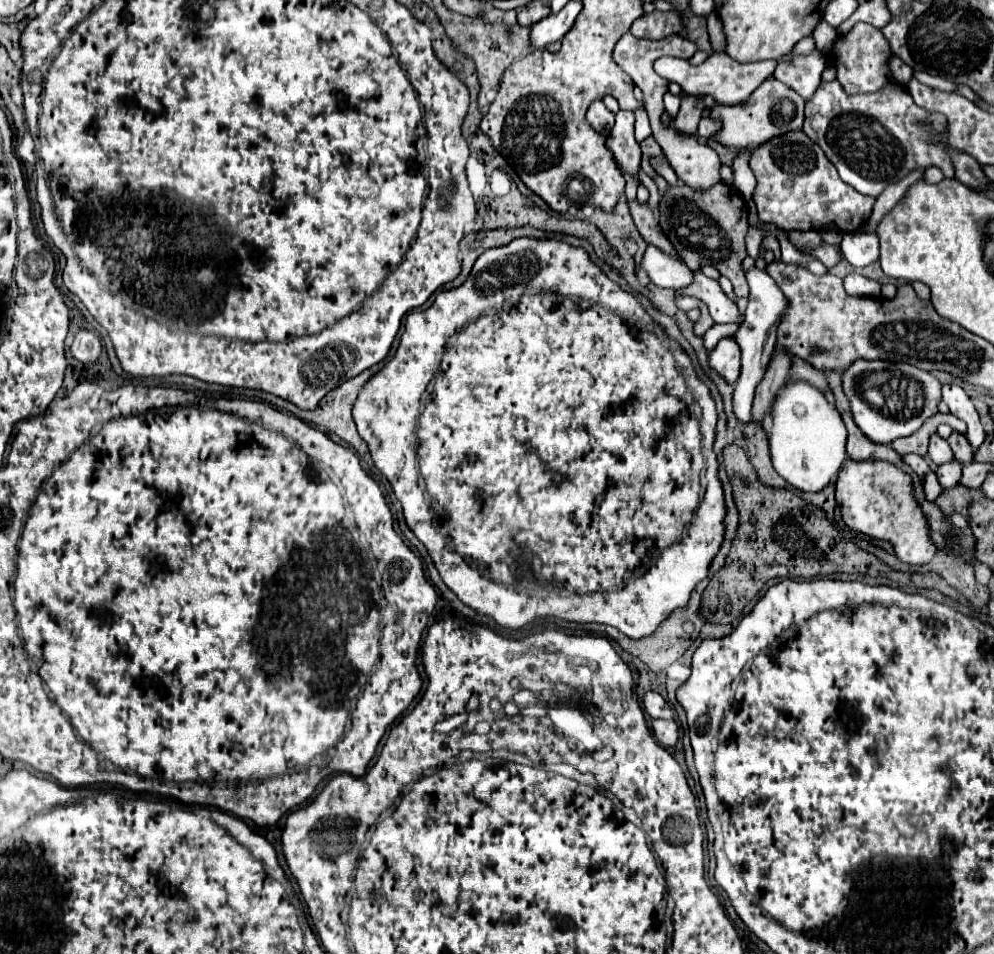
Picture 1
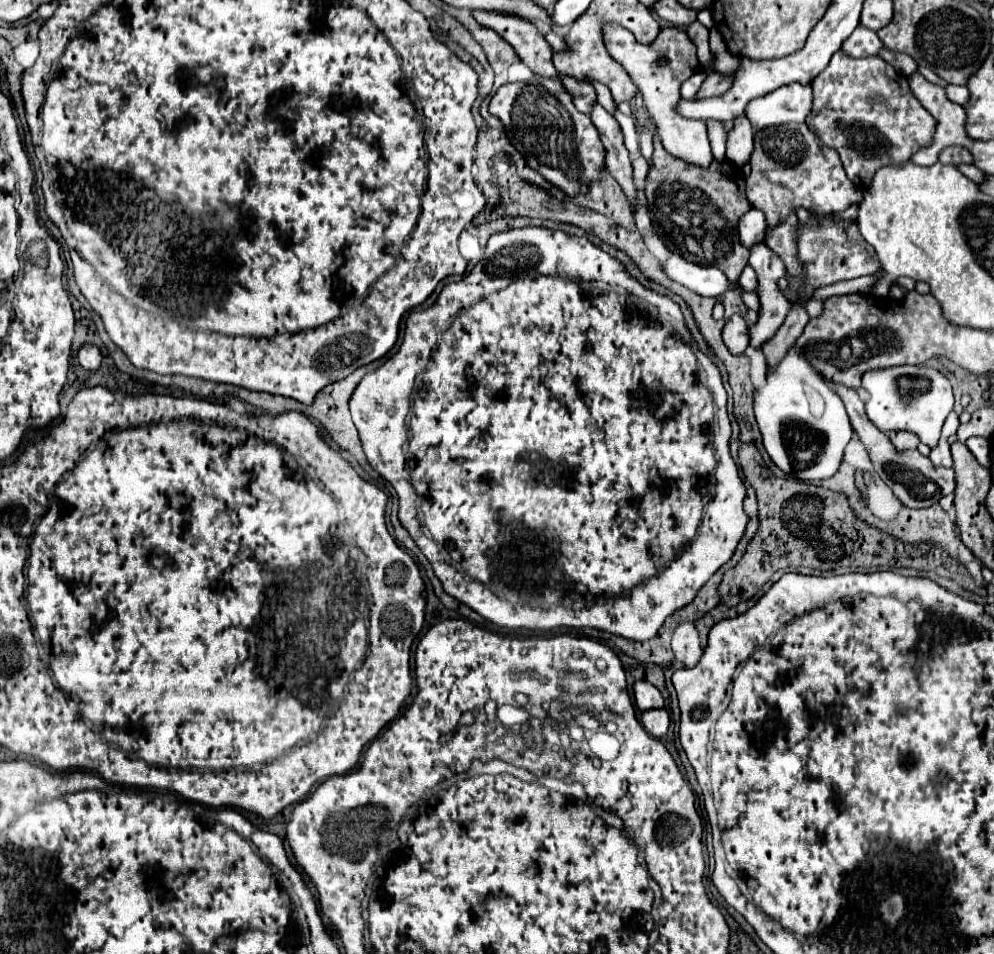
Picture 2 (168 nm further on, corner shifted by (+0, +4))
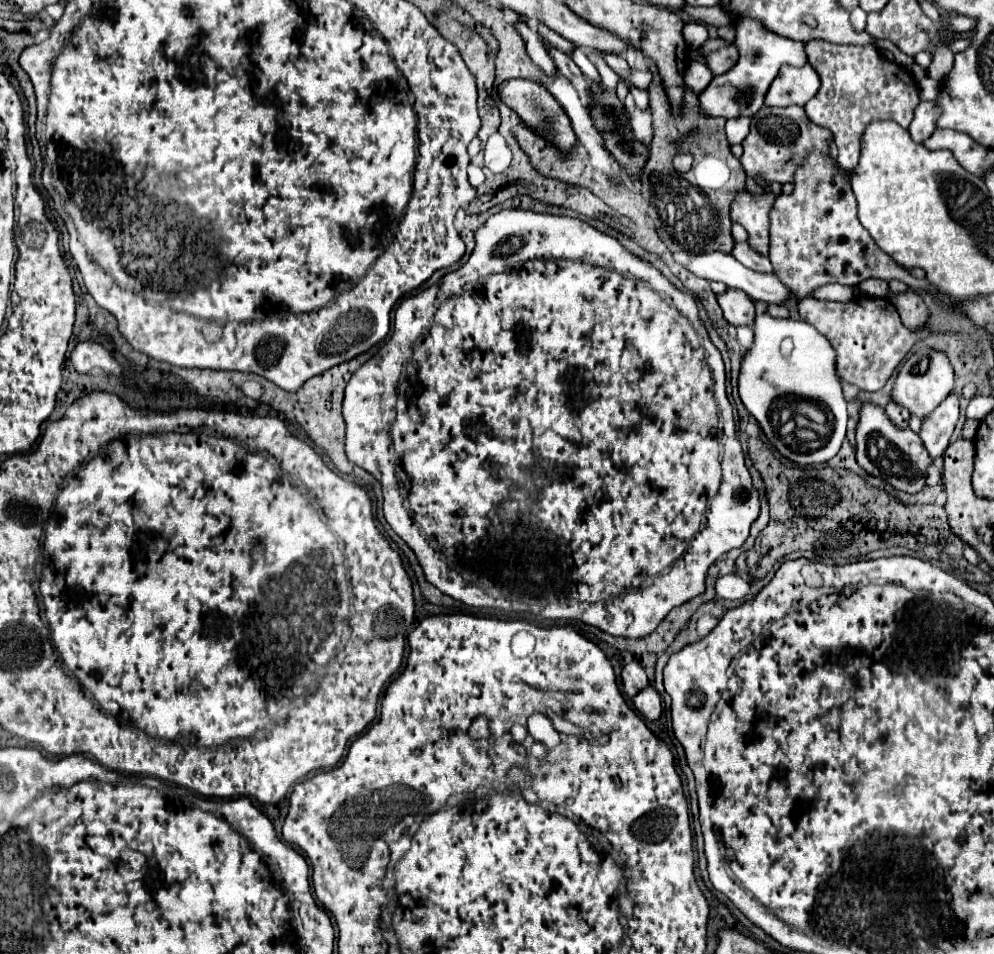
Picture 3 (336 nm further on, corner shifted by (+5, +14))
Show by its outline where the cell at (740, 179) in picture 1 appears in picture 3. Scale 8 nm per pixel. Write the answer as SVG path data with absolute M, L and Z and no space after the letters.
M688 22L684 24L683 36L690 48L699 48L708 39L708 28L706 24Z

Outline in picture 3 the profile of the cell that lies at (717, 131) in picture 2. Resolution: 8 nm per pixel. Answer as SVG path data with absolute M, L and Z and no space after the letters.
M694 60L690 62L690 66L686 68L684 74L684 84L698 96L702 94L702 88L706 88L712 80L712 72L708 70L708 66L704 66L702 60Z

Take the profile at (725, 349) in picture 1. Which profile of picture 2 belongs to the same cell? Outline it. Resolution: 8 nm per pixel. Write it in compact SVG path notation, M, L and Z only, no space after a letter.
M733 314L723 328L723 342L731 350L731 354L743 354L749 346L749 326L741 314Z

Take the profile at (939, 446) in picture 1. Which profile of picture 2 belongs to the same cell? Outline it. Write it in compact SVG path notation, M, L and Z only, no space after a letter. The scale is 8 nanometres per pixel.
M929 366L869 370L863 376L863 388L869 392L869 402L865 404L867 416L879 430L909 430L929 448L939 442L943 422L953 410L953 390L945 374Z

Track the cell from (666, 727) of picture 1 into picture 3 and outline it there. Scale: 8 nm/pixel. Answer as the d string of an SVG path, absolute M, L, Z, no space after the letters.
M652 686L644 688L644 692L638 692L638 694L632 698L632 704L634 704L634 708L636 708L646 720L658 720L660 714L662 714L660 694L658 694Z

